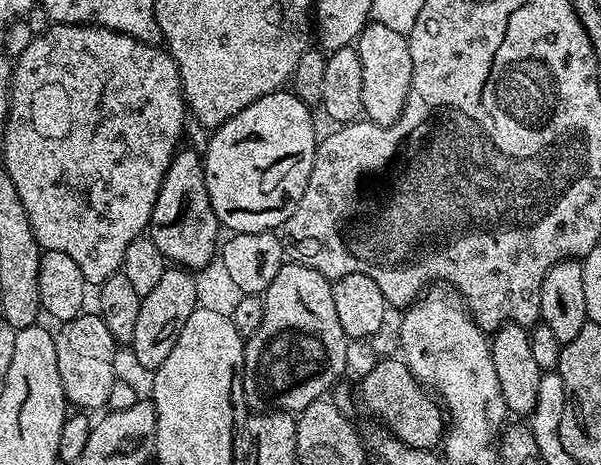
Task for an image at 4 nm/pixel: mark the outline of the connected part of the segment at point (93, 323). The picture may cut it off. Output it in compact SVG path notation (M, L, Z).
M84 312L73 320L62 323L58 329L54 333L57 368L68 403L87 412L97 408L104 409L109 400L110 389L117 381L114 364L115 354L119 352L109 328L106 328L103 318L98 313Z

